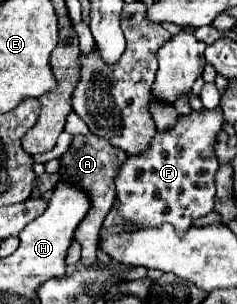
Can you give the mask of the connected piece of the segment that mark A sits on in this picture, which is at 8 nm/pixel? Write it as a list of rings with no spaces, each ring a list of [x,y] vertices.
[[[77,135],[73,137],[71,149],[69,153],[65,153],[61,157],[63,169],[61,169],[61,181],[69,181],[75,185],[81,185],[89,197],[91,197],[91,211],[87,213],[87,217],[81,221],[81,225],[75,231],[75,239],[81,243],[83,251],[81,251],[81,263],[85,267],[93,267],[99,265],[97,261],[97,243],[99,243],[99,231],[103,227],[103,221],[107,217],[107,213],[111,211],[113,203],[115,203],[115,185],[113,185],[113,177],[117,177],[117,169],[121,169],[121,165],[125,163],[125,153],[117,147],[113,147],[109,141],[97,137],[97,135]]]

